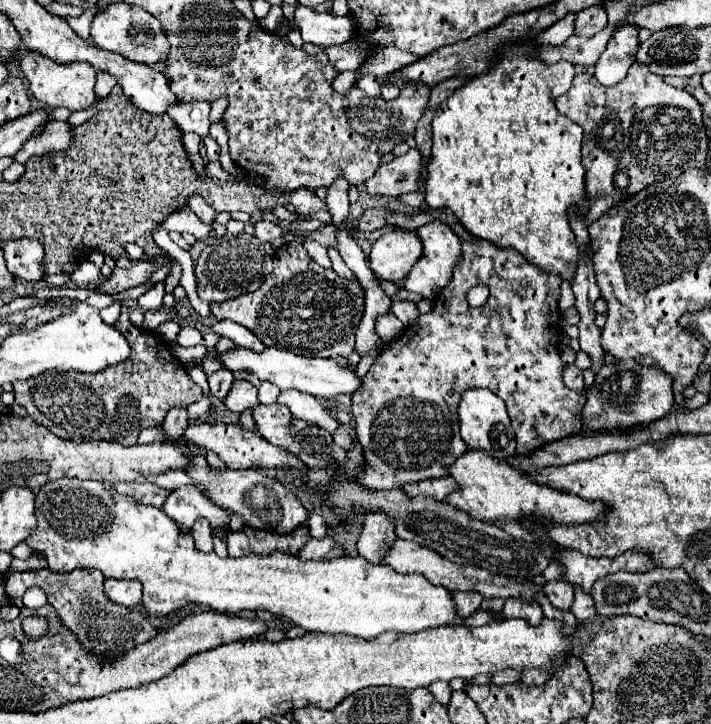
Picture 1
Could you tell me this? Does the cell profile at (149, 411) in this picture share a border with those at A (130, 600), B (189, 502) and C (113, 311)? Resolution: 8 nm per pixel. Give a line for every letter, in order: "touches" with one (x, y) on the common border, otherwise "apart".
A: apart
B: apart
C: touches (119, 316)

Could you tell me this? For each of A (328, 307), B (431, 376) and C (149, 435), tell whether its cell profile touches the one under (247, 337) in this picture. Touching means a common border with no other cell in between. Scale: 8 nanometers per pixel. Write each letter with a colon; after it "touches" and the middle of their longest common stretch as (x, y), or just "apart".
A: touches (245, 328)
B: apart
C: apart

